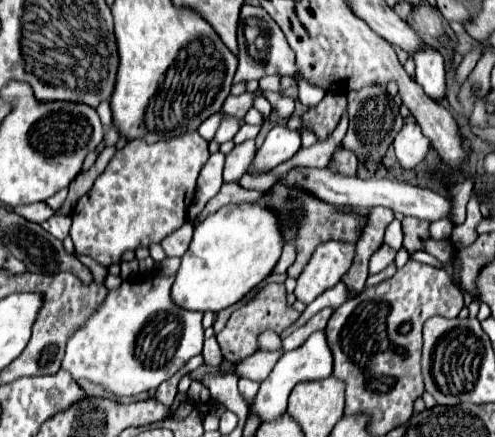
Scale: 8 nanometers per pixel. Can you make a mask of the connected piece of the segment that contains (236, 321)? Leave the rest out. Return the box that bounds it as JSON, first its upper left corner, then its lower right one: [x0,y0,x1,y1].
[217,285,299,361]

